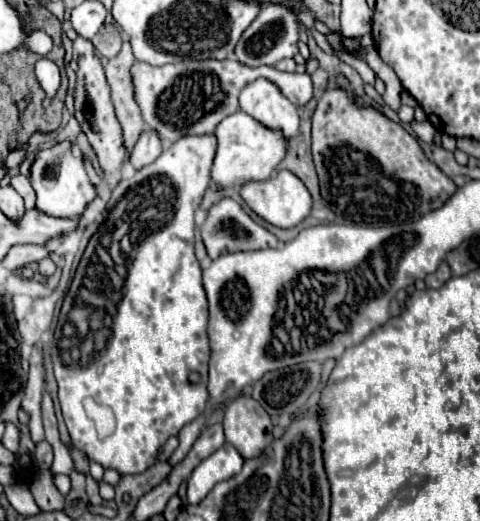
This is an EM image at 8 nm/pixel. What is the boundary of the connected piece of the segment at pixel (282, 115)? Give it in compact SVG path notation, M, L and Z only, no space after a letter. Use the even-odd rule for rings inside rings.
M258 77L242 89L240 109L268 127L282 129L286 139L298 133L298 109L264 77Z

